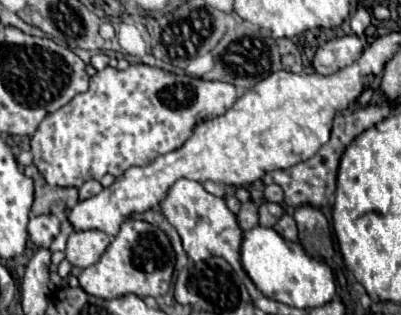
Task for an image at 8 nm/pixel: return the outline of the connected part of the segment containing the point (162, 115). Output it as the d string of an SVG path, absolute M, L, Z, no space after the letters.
M144 63L130 65L126 71L106 67L90 77L86 93L78 93L68 105L50 113L30 139L30 151L36 169L48 185L80 187L88 179L100 181L106 173L120 177L132 165L148 165L160 155L180 149L200 121L214 119L226 113L236 103L236 87L230 83L204 81L188 75L174 75L170 71L150 67Z

